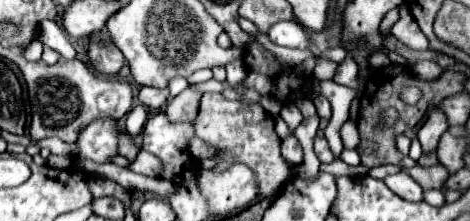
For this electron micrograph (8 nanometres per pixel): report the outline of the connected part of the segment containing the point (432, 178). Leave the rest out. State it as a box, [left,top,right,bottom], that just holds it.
[402,164,448,190]

